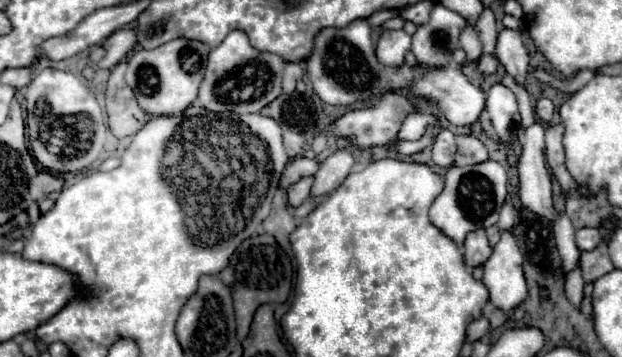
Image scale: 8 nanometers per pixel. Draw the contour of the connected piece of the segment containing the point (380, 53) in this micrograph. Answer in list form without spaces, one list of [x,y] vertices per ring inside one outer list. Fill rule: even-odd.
[[[390,30],[382,34],[376,46],[376,56],[384,66],[398,68],[404,64],[404,54],[408,48],[410,48],[410,36],[404,30]]]

